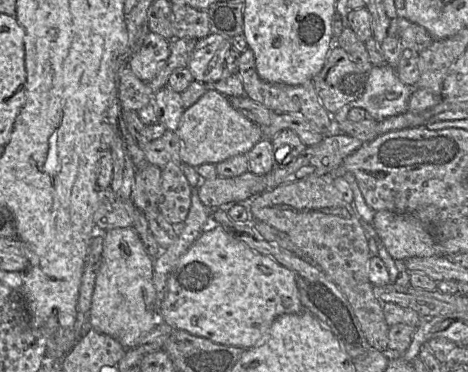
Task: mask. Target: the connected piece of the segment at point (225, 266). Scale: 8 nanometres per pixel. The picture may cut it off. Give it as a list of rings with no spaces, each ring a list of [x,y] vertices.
[[[222,226],[203,232],[172,270],[162,304],[164,322],[175,330],[184,330],[223,345],[245,350],[261,343],[275,319],[283,314],[303,311],[293,272],[273,258],[252,250],[232,237]]]

